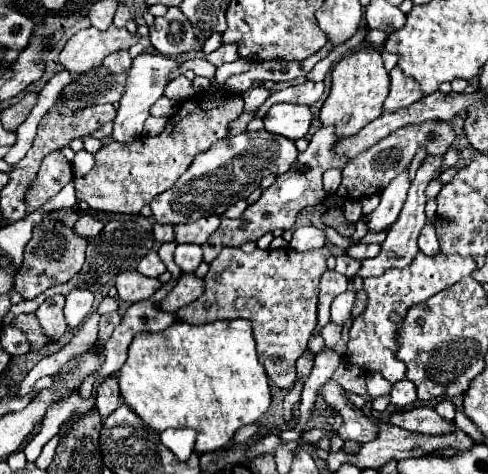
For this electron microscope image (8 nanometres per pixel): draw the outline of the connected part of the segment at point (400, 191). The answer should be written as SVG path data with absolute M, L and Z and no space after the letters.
M406 168L380 194L378 208L368 216L368 228L370 228L370 232L380 232L380 230L390 228L394 224L394 220L398 218L398 214L400 214L400 210L404 206L408 188L410 188L410 174L408 174L408 168Z

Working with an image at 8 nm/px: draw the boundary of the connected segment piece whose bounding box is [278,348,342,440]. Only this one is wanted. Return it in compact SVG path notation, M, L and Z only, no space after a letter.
M326 348L323 352L316 355L314 366L308 380L304 382L300 400L300 416L296 428L284 430L278 436L282 440L298 440L302 436L302 426L310 419L315 409L315 402L321 387L332 379L334 371L339 366L342 357L333 349Z

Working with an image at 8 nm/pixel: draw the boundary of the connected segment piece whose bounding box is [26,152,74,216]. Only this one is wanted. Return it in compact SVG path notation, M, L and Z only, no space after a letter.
M62 152L48 154L42 160L34 186L30 186L30 190L26 194L26 206L28 206L26 216L32 214L36 208L42 208L44 202L48 202L52 196L56 196L72 178L74 178L72 166L62 156Z

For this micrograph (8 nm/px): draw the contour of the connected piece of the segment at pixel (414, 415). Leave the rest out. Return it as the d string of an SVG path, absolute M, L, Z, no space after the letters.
M412 408L412 410L398 410L390 414L390 424L402 426L410 432L422 434L446 434L452 430L452 422L440 418L432 408Z

